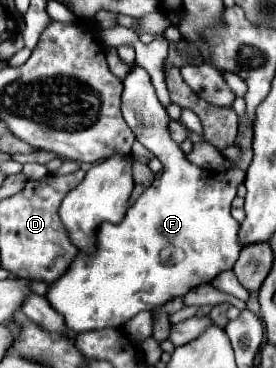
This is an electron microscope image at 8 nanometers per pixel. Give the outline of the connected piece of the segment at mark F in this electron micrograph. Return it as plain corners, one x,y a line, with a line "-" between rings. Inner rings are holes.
133,67
133,71
123,81
125,91
121,99
121,111
135,133
137,141
141,141
161,163
163,169
155,175
155,181
149,189
137,199
135,205
129,207
125,219
117,225
101,223
95,231
95,251
79,251
67,271
49,285
47,301
49,305
63,315
65,327
71,333
83,333
105,327
123,327
131,317
141,311
151,311
173,297
183,297
187,291
201,283
209,283
223,271
232,270
241,253
239,243
240,224
231,215
231,204
237,187
245,181
245,171
229,169
225,173
213,173
201,169
185,157
181,147
169,135
169,115
161,101
155,95
151,79
143,67

